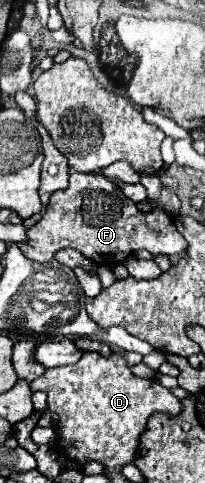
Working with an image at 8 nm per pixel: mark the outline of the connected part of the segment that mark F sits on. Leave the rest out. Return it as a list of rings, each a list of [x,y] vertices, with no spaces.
[[[78,172],[70,174],[68,188],[56,190],[50,196],[50,202],[46,204],[40,222],[34,224],[32,228],[28,228],[26,236],[28,236],[28,240],[18,242],[18,248],[34,262],[52,262],[54,254],[62,248],[74,248],[96,264],[124,262],[130,254],[134,254],[136,250],[142,250],[142,248],[148,250],[152,256],[156,256],[156,254],[166,254],[166,256],[184,254],[186,248],[188,248],[188,242],[176,230],[174,220],[168,214],[164,214],[160,210],[140,212],[136,208],[136,204],[122,194],[122,188],[116,182],[112,182],[112,180],[108,180],[100,174],[78,174]]]

